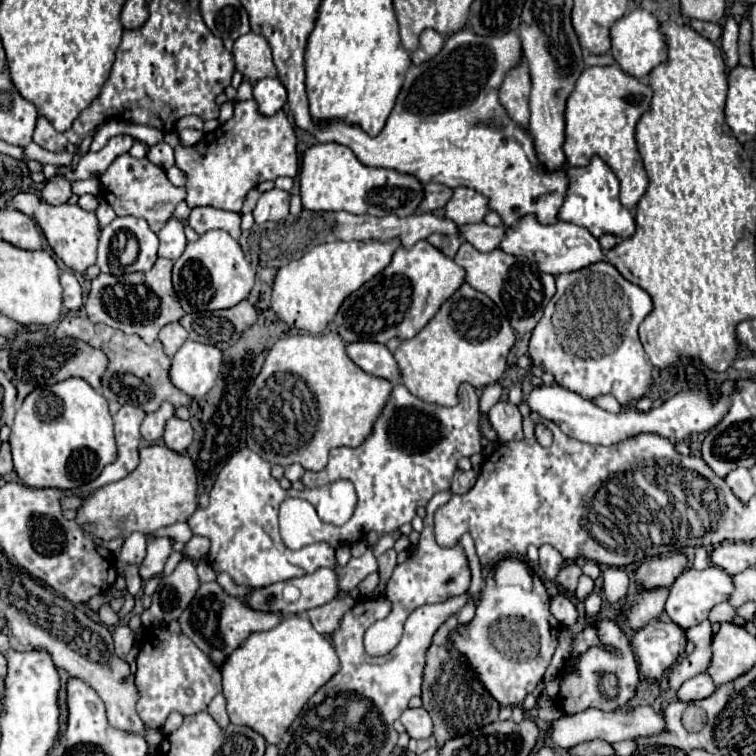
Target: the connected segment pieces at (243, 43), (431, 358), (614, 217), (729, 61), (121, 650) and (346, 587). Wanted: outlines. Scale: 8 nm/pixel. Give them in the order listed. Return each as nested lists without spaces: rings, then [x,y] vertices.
[[[246,33],[234,41],[232,57],[236,69],[246,81],[260,81],[264,77],[276,77],[276,67],[272,63],[272,51],[262,35]]]
[[[464,283],[416,337],[398,345],[394,359],[400,367],[402,383],[412,395],[426,403],[452,407],[456,405],[456,389],[462,381],[482,389],[502,379],[514,341],[514,329],[496,303]]]
[[[594,157],[588,167],[570,167],[570,187],[568,187],[568,193],[566,193],[566,199],[558,217],[562,221],[576,223],[590,229],[594,237],[612,233],[620,239],[626,239],[634,233],[634,215],[620,203],[618,189],[620,185],[618,185],[616,175],[598,157]]]
[[[728,17],[724,29],[722,29],[722,51],[724,51],[724,61],[728,65],[728,69],[738,65],[738,23],[734,21],[734,17]]]
[[[118,625],[112,633],[114,637],[114,647],[116,647],[116,655],[118,657],[126,657],[128,651],[132,649],[134,645],[134,637],[136,637],[136,631],[132,631],[130,625]]]
[[[366,551],[362,557],[350,557],[350,561],[338,569],[340,579],[340,591],[350,593],[356,589],[356,585],[370,573],[378,571],[378,561],[372,555],[372,551]]]

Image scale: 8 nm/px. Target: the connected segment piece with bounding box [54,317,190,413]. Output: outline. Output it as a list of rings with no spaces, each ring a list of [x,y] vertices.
[[[64,317],[54,335],[58,339],[60,335],[70,335],[96,349],[102,349],[108,355],[110,363],[102,375],[102,387],[98,389],[108,401],[136,405],[142,407],[146,413],[156,411],[162,401],[168,401],[174,407],[190,403],[190,397],[178,391],[168,379],[170,357],[166,357],[160,341],[146,345],[138,335],[126,335],[120,329],[112,329],[104,323],[90,323],[86,317]]]

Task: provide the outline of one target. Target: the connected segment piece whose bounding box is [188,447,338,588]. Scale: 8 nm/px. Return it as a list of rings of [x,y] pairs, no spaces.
[[[242,447],[236,451],[226,465],[222,467],[212,491],[210,491],[210,505],[206,509],[196,509],[194,515],[188,519],[188,525],[194,535],[202,535],[210,539],[210,551],[208,561],[216,573],[228,573],[236,585],[262,588],[278,581],[288,581],[294,577],[302,577],[304,573],[314,573],[320,567],[332,567],[336,569],[336,555],[334,549],[328,547],[328,543],[312,543],[304,547],[302,551],[290,551],[282,539],[280,539],[278,512],[282,499],[286,499],[290,493],[282,491],[280,483],[270,475],[270,463],[264,461],[260,455],[250,451],[248,447]]]

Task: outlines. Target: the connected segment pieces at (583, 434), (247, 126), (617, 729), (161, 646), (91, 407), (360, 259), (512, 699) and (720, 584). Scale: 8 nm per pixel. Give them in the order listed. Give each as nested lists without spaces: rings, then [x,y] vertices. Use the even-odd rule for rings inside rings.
[[[730,381],[720,385],[722,397],[718,403],[712,403],[706,391],[700,389],[690,389],[690,391],[682,391],[678,395],[674,395],[672,399],[668,399],[666,403],[662,403],[656,409],[650,409],[648,413],[638,411],[638,409],[622,409],[620,415],[612,415],[600,407],[596,407],[592,401],[582,399],[580,395],[576,395],[574,391],[568,391],[560,385],[540,385],[536,389],[532,389],[532,393],[526,397],[528,405],[532,411],[540,413],[542,417],[554,421],[566,435],[584,441],[584,443],[598,443],[598,445],[616,445],[624,439],[636,437],[640,433],[656,433],[662,435],[666,439],[670,439],[672,443],[680,441],[680,439],[688,439],[694,433],[704,433],[708,429],[712,429],[726,413],[726,403],[730,399],[730,395],[734,393],[734,385]]]
[[[238,101],[234,105],[234,117],[192,147],[184,147],[176,131],[164,135],[164,141],[174,149],[176,165],[186,173],[186,203],[190,207],[212,205],[240,213],[246,193],[258,183],[268,179],[274,181],[284,175],[294,177],[298,171],[293,124],[290,124],[284,111],[278,111],[272,119],[262,117],[256,111],[254,101]]]
[[[636,707],[630,711],[600,711],[600,709],[588,709],[588,711],[580,711],[574,715],[562,715],[558,719],[554,719],[550,723],[548,735],[554,743],[554,747],[574,747],[578,743],[584,741],[594,741],[594,739],[604,739],[606,743],[616,743],[616,741],[624,741],[624,739],[634,739],[638,735],[654,735],[660,733],[664,729],[664,721],[660,717],[660,713],[656,713],[652,707]]]
[[[172,621],[168,627],[156,627],[146,631],[144,639],[140,643],[136,671],[136,685],[142,693],[142,699],[138,703],[142,721],[160,727],[172,711],[178,711],[182,715],[194,715],[196,711],[204,711],[208,703],[222,691],[220,669],[192,643],[192,639],[188,639],[180,631],[176,621]]]
[[[66,379],[46,389],[34,389],[18,409],[10,433],[10,447],[14,457],[14,471],[18,479],[32,489],[76,489],[94,481],[100,471],[116,459],[116,441],[112,417],[108,413],[108,401],[94,391],[84,379]]]
[[[334,241],[316,245],[304,257],[286,263],[278,269],[272,287],[272,309],[280,321],[290,327],[322,333],[328,323],[336,317],[342,301],[360,289],[366,281],[378,275],[392,259],[392,253],[398,249],[398,241],[378,243],[378,241]]]
[[[502,559],[512,561],[512,571],[500,575],[500,585],[494,579],[496,569],[492,569],[486,575],[486,587],[480,593],[476,615],[470,623],[458,625],[456,635],[452,635],[452,647],[460,651],[468,659],[468,667],[480,675],[480,683],[484,683],[484,689],[502,705],[502,707],[514,707],[520,705],[522,699],[536,689],[536,685],[542,681],[544,671],[554,655],[554,647],[558,643],[558,623],[554,621],[550,613],[550,595],[546,591],[546,585],[542,579],[520,559]]]
[[[710,565],[710,567],[704,569],[704,571],[684,569],[684,571],[676,577],[676,581],[672,583],[664,609],[666,609],[668,617],[670,617],[676,625],[680,625],[682,629],[688,629],[688,627],[698,625],[700,621],[704,621],[704,619],[710,615],[710,609],[712,609],[716,603],[726,601],[730,593],[732,593],[732,579],[730,579],[730,575],[728,575],[724,569],[714,567],[714,565]]]

